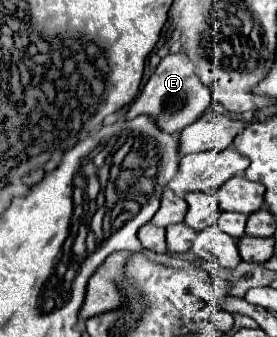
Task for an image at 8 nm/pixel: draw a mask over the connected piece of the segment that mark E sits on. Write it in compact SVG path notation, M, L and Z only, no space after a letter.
M179 52L179 54L169 54L159 62L155 72L147 80L147 84L143 86L141 94L131 104L127 118L135 118L139 114L145 114L145 116L153 118L153 122L157 124L157 128L161 132L173 134L173 132L181 132L185 126L195 122L209 108L211 102L213 102L211 88L205 86L197 78L193 62L189 62L183 56L183 52Z

